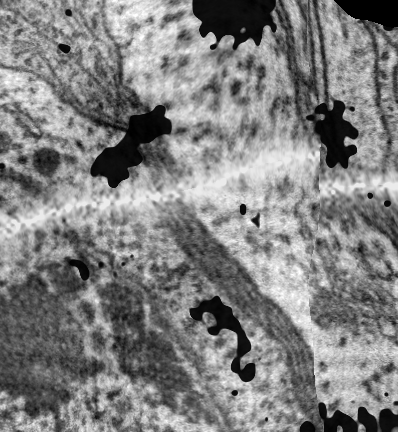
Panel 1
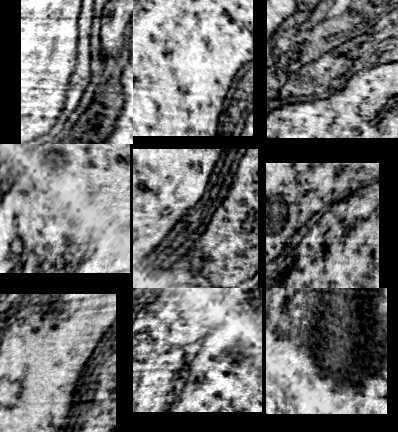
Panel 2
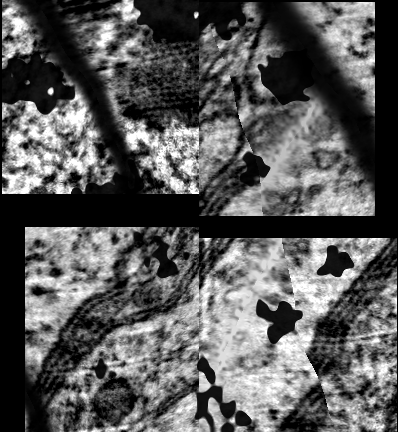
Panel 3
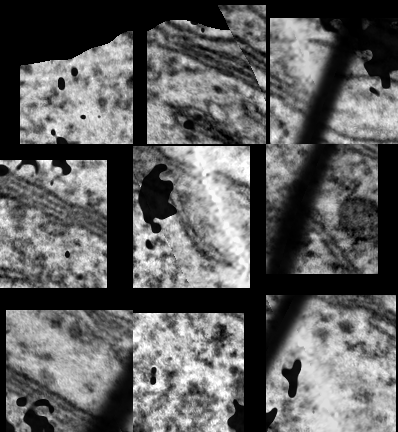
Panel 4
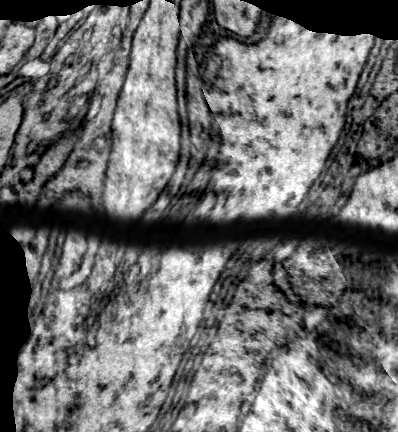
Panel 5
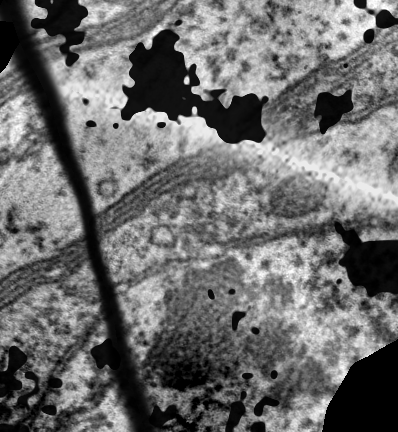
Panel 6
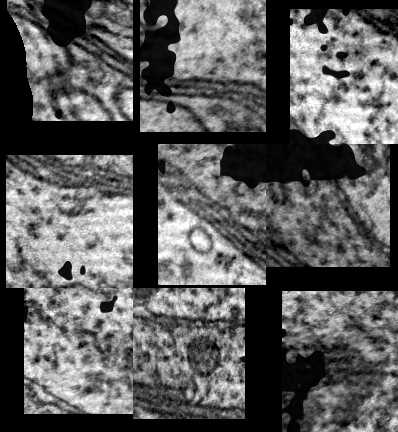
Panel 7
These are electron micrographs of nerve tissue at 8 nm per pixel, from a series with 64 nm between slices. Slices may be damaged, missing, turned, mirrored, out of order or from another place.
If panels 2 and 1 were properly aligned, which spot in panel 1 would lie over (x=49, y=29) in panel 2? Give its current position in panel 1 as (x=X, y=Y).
(x=345, y=75)

